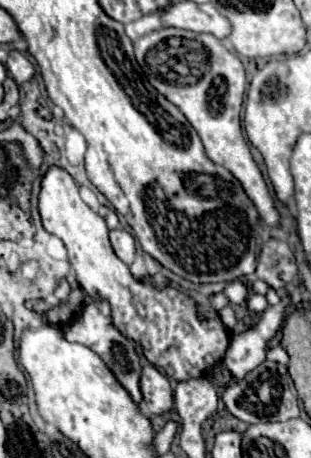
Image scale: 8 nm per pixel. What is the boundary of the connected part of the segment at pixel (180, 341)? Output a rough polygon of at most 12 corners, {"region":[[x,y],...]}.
{"region":[[64,169],[38,205],[80,287],[176,381],[204,377],[230,333],[192,297],[136,279]]}

